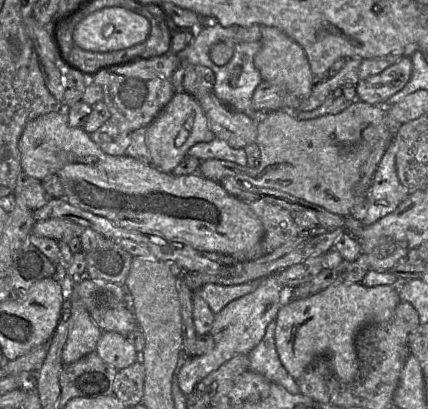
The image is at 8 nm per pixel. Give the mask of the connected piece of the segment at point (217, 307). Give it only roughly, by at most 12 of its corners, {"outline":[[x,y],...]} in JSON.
{"outline":[[260,280],[230,286],[208,283],[200,292],[217,314],[253,292]]}

